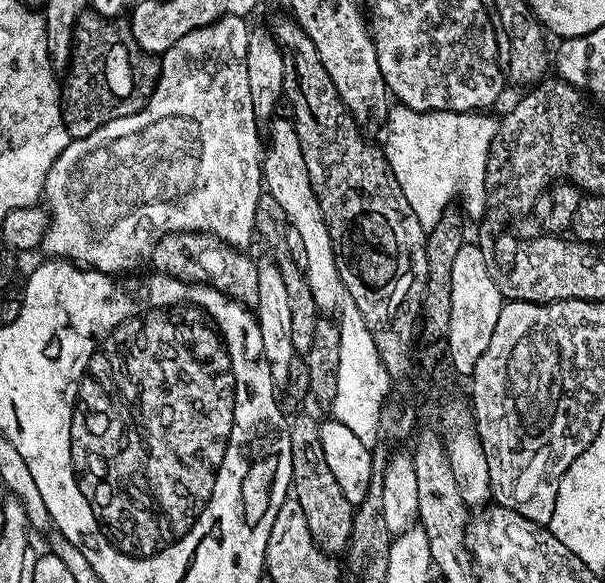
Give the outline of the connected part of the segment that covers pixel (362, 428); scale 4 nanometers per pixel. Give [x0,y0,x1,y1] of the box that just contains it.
[329,298,393,451]

